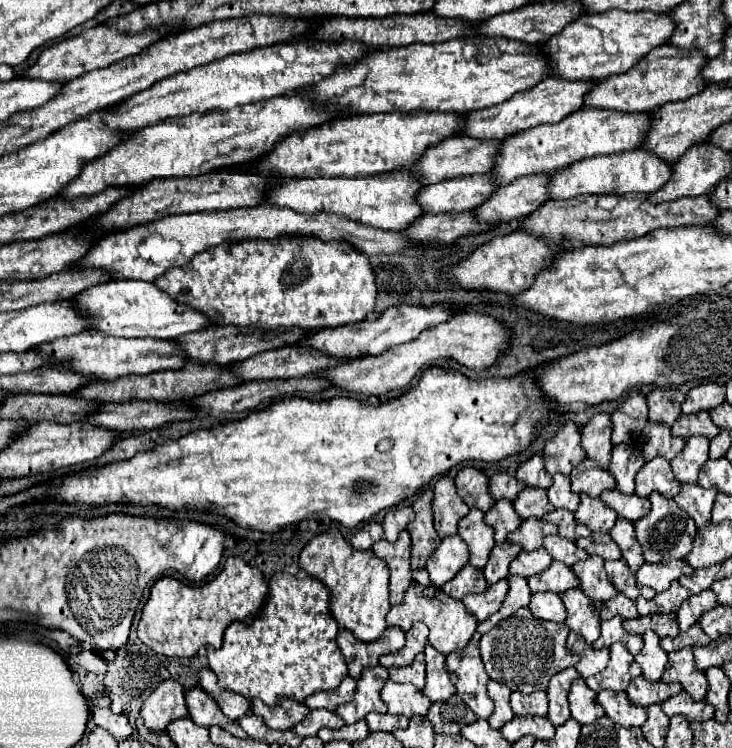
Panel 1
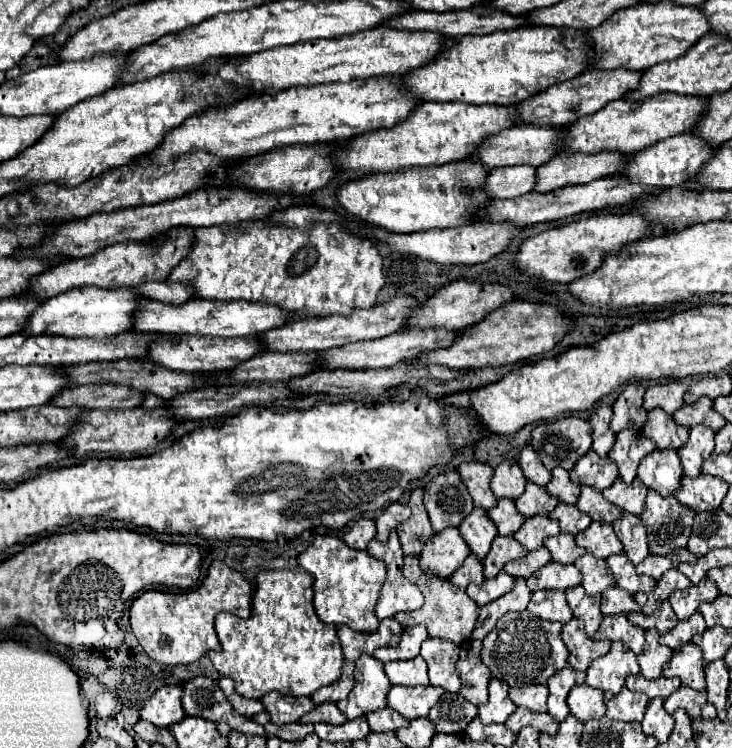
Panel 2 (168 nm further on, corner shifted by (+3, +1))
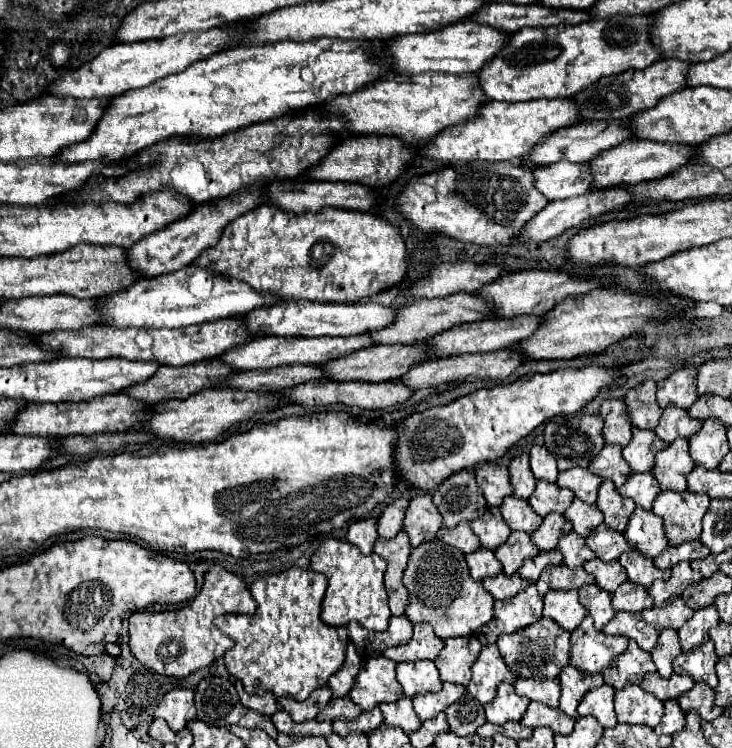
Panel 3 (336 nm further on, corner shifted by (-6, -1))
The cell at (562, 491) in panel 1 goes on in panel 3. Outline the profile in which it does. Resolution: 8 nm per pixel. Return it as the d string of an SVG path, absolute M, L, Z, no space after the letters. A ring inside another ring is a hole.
M571 468L571 470L559 472L559 478L557 478L557 484L561 488L573 490L575 496L587 504L595 504L601 482L603 482L601 476L595 476L585 468Z

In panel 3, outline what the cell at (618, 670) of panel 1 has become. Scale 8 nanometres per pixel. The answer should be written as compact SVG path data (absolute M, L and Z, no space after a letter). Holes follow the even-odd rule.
M629 640L629 646L623 654L613 658L609 668L605 668L605 684L619 690L623 684L641 684L643 676L647 672L655 672L655 664L651 660L651 654L641 650L633 640Z

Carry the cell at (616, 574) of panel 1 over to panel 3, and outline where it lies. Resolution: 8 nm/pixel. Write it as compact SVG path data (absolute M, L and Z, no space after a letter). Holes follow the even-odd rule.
M631 550L631 552L621 554L619 562L627 570L631 582L643 584L645 588L649 588L653 584L655 574L657 574L657 568L653 566L653 560L647 558L647 556L643 556L639 550Z

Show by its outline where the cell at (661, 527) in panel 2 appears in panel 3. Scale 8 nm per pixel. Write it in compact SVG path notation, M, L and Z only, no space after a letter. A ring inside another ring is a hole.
M661 492L653 502L653 512L665 522L665 536L671 546L697 540L701 534L701 518L707 512L709 496L695 492Z

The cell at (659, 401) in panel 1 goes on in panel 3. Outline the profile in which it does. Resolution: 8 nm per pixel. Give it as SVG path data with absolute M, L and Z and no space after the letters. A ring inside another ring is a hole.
M691 364L675 370L657 388L657 404L661 408L665 408L667 404L675 404L679 408L689 410L697 398L699 398L699 394L697 394L697 368Z

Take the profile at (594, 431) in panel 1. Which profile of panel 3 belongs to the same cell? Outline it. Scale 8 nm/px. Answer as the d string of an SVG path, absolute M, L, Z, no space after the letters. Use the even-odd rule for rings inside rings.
M615 398L603 400L601 416L605 420L605 428L603 428L605 442L627 446L631 440L631 422L629 422L627 404L623 400L615 400Z

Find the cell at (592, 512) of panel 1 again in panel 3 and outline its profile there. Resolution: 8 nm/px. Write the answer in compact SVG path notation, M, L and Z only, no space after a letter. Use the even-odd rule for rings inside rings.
M603 480L601 488L599 488L597 506L605 514L607 528L617 530L617 532L625 530L625 526L629 522L629 516L635 510L635 502L621 496L611 480Z

